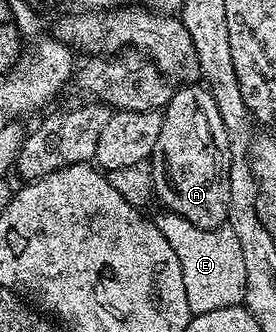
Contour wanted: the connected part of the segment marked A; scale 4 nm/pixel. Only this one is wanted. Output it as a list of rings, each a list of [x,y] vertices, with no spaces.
[[[191,82],[186,86],[176,87],[170,102],[162,109],[161,135],[157,138],[157,146],[153,146],[149,161],[151,182],[154,195],[163,203],[161,205],[166,211],[188,219],[193,226],[219,228],[227,224],[229,210],[229,138],[225,134],[225,122],[221,122],[221,114],[217,102],[211,96],[210,88],[198,88],[197,85],[198,83]]]

